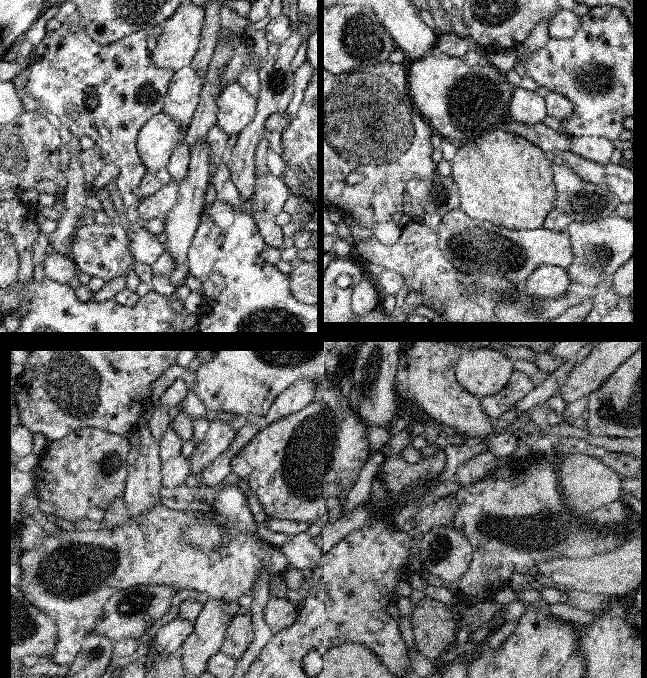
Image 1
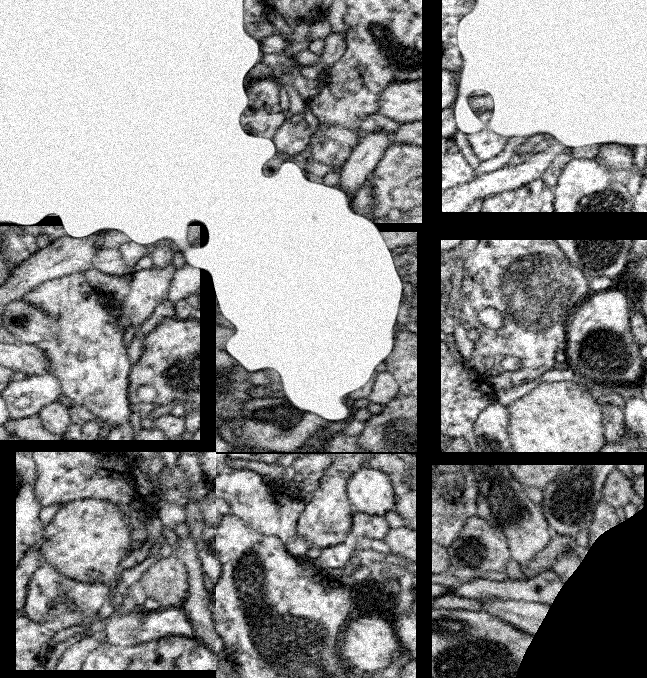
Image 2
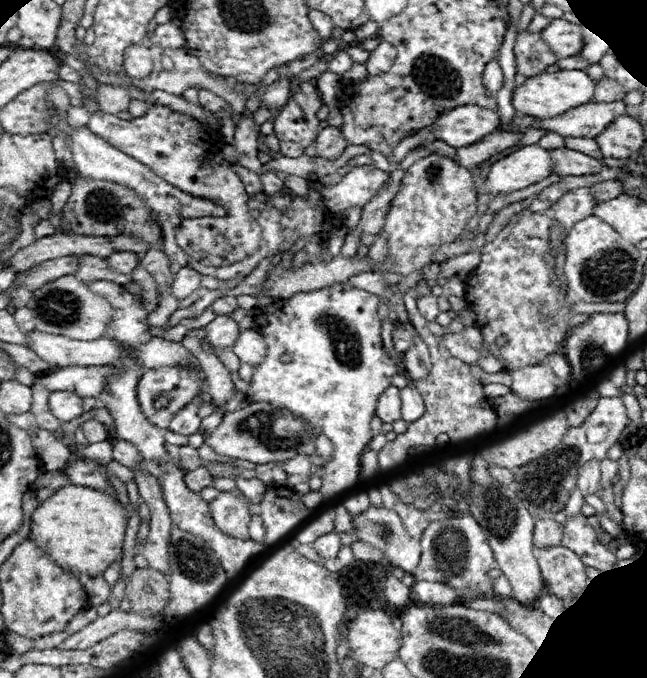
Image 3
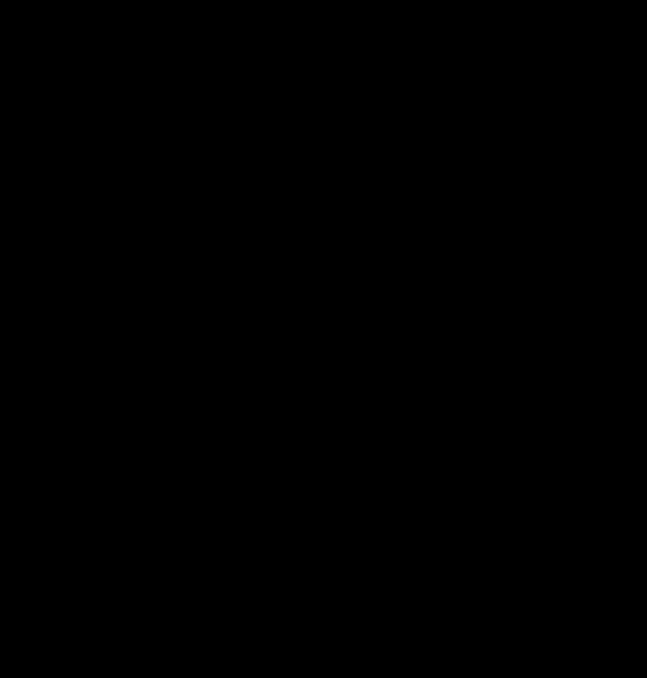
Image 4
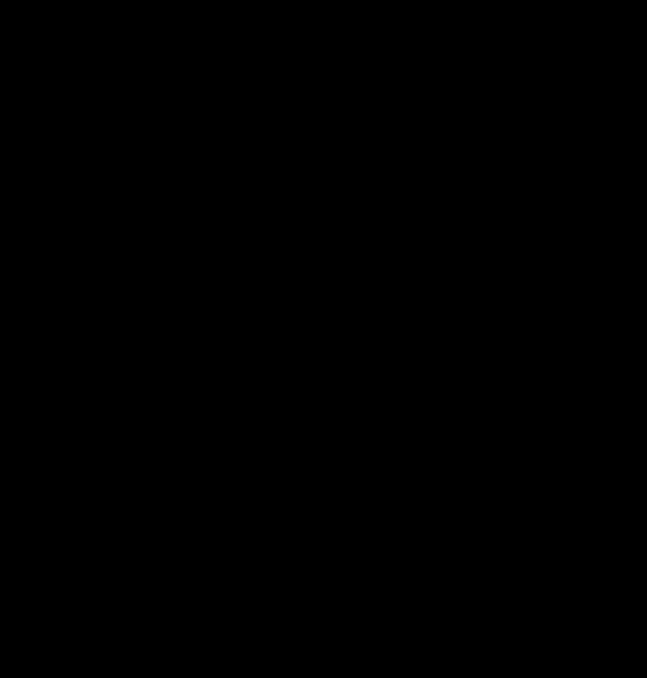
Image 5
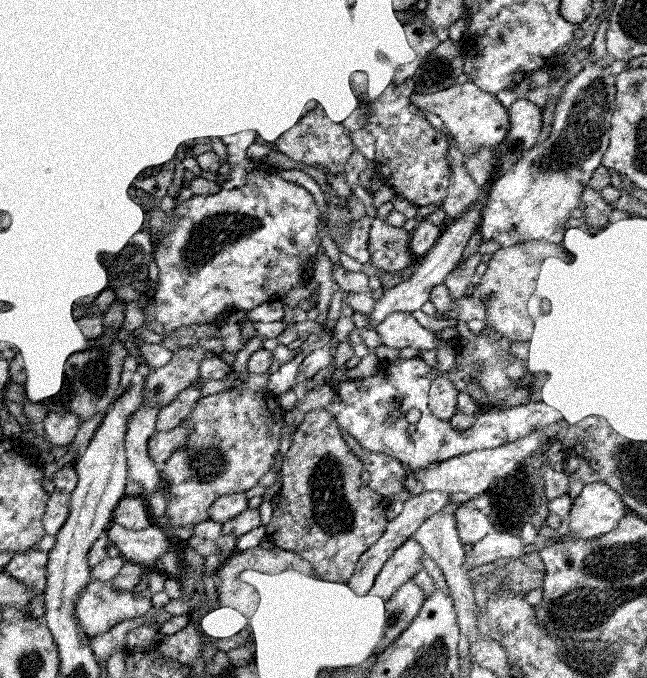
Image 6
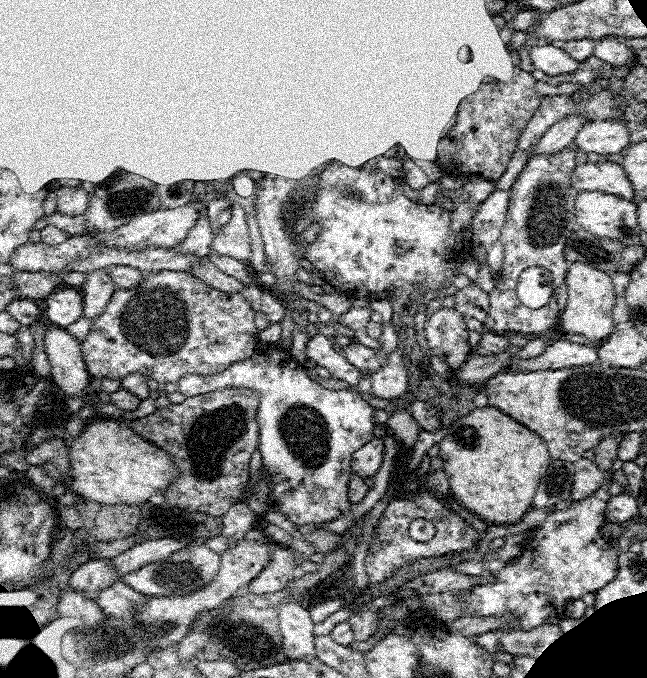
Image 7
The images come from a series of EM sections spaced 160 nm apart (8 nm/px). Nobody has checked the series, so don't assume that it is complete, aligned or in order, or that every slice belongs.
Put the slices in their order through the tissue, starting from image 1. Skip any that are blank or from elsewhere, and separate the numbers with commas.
1, 2, 3, 6, 7

